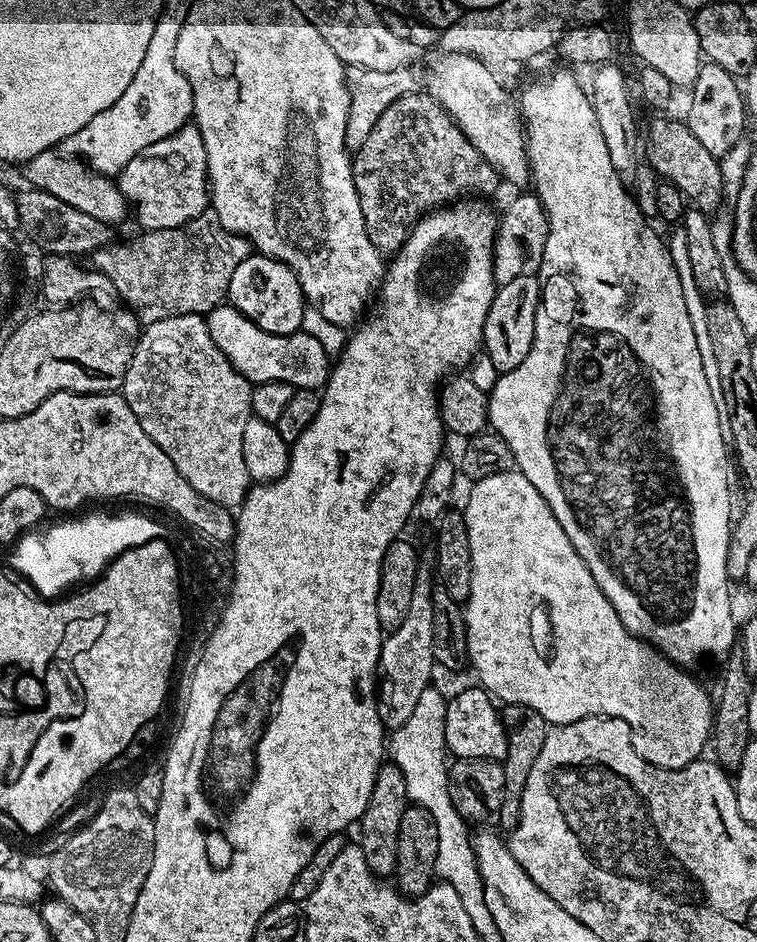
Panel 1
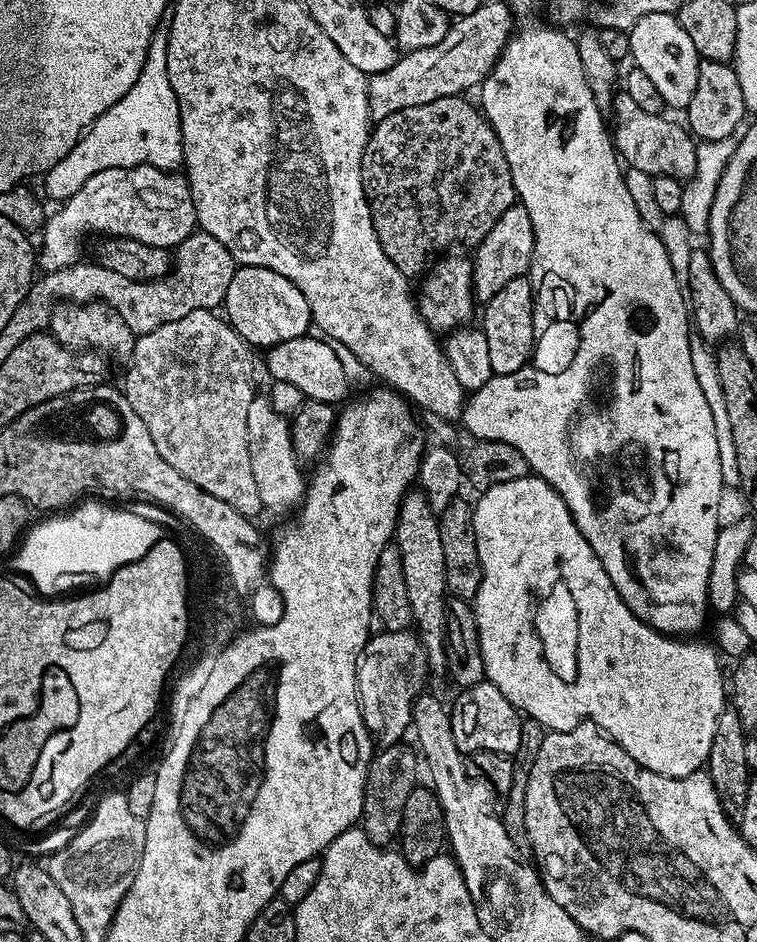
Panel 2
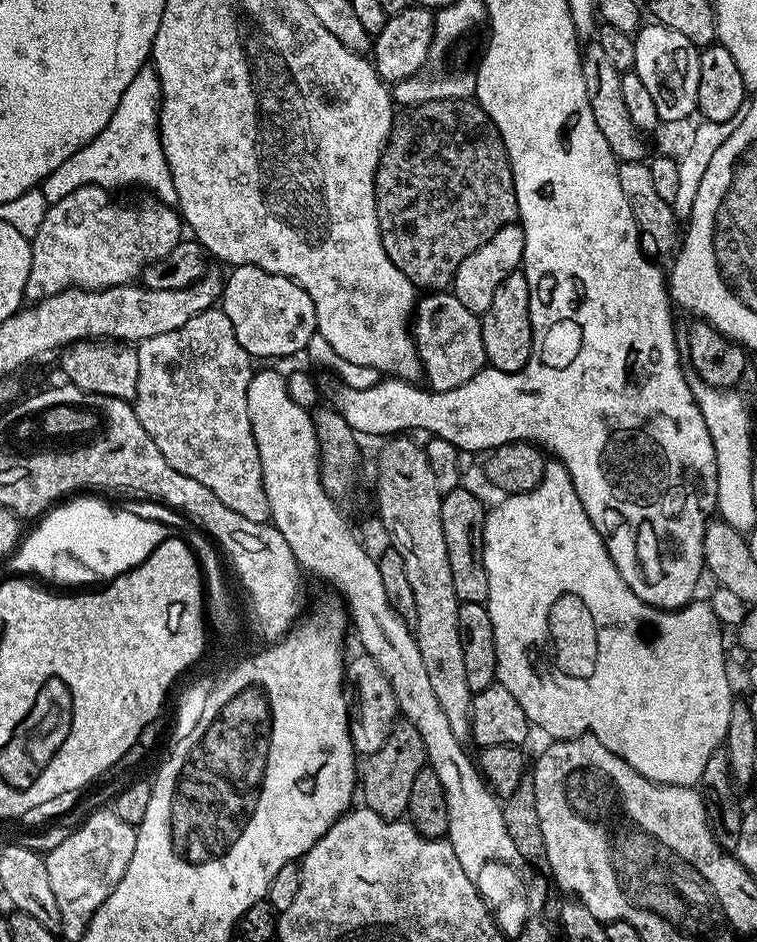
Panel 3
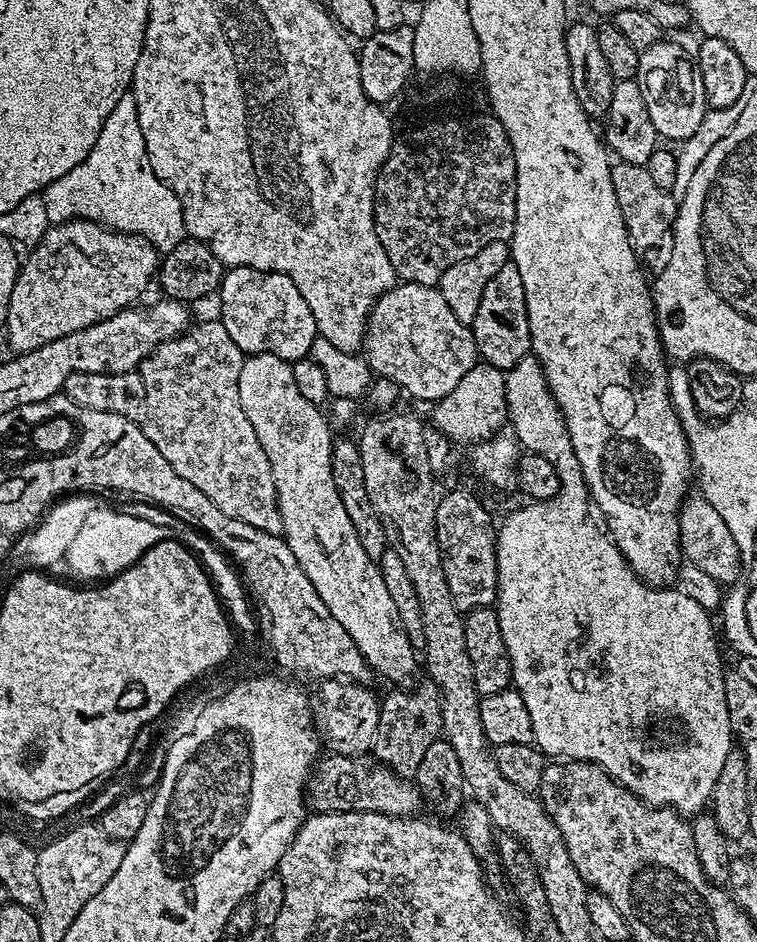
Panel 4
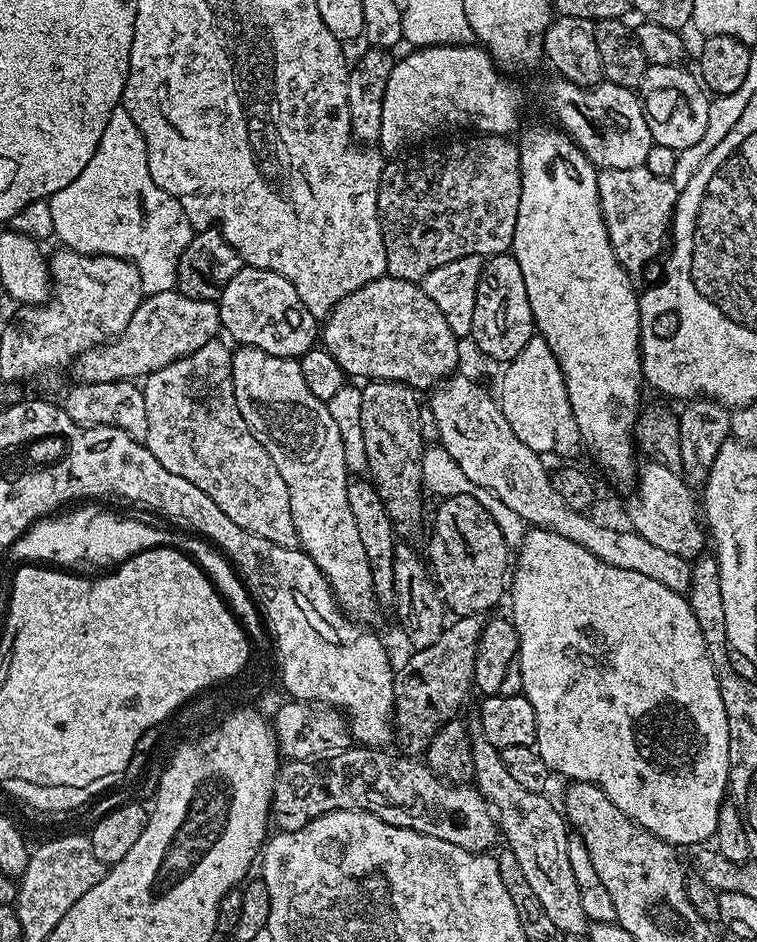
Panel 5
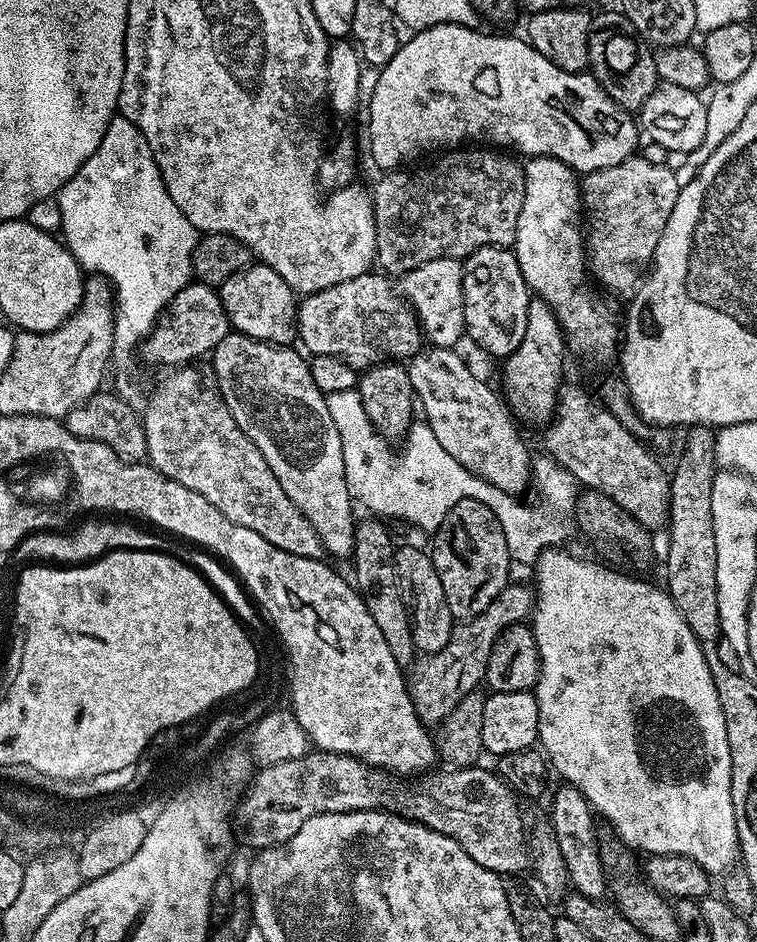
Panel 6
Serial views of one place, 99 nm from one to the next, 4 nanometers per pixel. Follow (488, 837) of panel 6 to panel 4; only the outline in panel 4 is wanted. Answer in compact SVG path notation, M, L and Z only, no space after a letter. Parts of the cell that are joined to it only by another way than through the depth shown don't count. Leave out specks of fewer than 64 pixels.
M372 754L326 756L316 762L306 785L306 804L313 813L377 812L387 816L412 818L422 808L420 789L411 779L399 776L393 768L389 768L383 759Z

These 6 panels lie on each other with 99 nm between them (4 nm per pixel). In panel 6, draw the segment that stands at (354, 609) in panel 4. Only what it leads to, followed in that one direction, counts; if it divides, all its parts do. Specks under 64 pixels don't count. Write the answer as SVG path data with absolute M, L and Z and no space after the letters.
M235 330L229 331L222 342L210 353L211 371L220 387L222 398L234 414L234 422L262 450L270 470L274 470L274 478L286 490L286 498L298 506L298 510L318 530L318 538L322 538L325 553L331 556L351 557L354 550L354 534L358 523L352 517L354 501L346 486L346 470L342 466L342 438L338 438L338 429L334 426L334 418L330 418L328 401L324 393L314 386L314 378L310 378L308 360L295 352L295 347L283 344L267 344L255 340Z

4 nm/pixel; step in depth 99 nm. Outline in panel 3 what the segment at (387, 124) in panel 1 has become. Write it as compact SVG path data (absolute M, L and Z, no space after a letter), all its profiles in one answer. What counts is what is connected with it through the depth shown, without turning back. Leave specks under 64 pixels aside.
M471 99L431 100L405 107L401 112L404 113L392 121L376 171L376 213L382 246L390 262L417 289L444 290L451 285L462 258L474 254L502 226L517 219L510 158L494 122Z

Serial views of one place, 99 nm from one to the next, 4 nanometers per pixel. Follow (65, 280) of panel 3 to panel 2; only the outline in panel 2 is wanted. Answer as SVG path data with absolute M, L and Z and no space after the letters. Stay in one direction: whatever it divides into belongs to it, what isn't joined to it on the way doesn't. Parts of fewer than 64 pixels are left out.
M139 164L133 168L111 168L110 170L102 170L98 174L91 175L90 178L82 184L81 189L76 190L75 194L70 199L63 201L57 208L59 208L53 215L52 213L45 219L40 235L42 235L42 246L38 248L36 256L37 265L44 272L53 272L56 269L68 268L72 264L79 263L82 252L82 236L90 232L100 232L101 237L106 236L121 236L127 240L133 240L134 242L146 242L150 246L155 248L167 248L169 250L175 249L177 244L181 244L182 241L187 238L192 232L197 231L198 225L196 222L196 211L192 205L192 195L190 194L190 186L188 185L187 175L181 174L176 170L165 170L162 168L155 168L152 164Z

